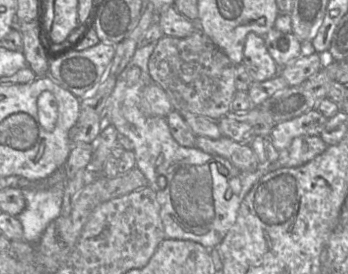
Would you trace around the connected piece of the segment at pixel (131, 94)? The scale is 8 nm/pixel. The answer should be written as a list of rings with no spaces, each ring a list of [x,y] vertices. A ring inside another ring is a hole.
[[[150,43],[137,48],[126,68],[117,77],[115,87],[103,110],[103,120],[113,124],[120,136],[125,136],[132,142],[136,168],[144,174],[148,187],[154,191],[159,202],[166,239],[189,240],[207,249],[217,249],[234,225],[243,198],[261,177],[280,168],[301,166],[322,154],[328,145],[319,136],[299,136],[292,141],[288,149],[279,151],[279,157],[275,162],[260,163],[253,172],[243,172],[221,156],[210,155],[196,147],[181,146],[172,137],[166,118],[152,115],[143,97],[143,89],[152,83],[148,62],[155,46],[156,43]]]

